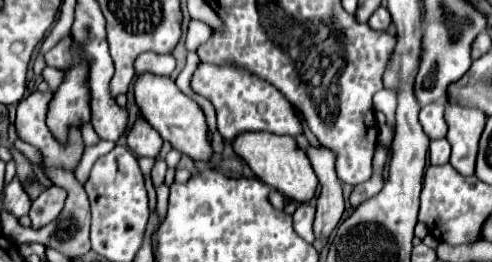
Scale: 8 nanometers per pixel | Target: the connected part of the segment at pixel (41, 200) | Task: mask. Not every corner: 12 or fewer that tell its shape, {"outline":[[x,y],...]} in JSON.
{"outline":[[60,186],[46,188],[28,212],[32,228],[56,220],[66,200]]}

